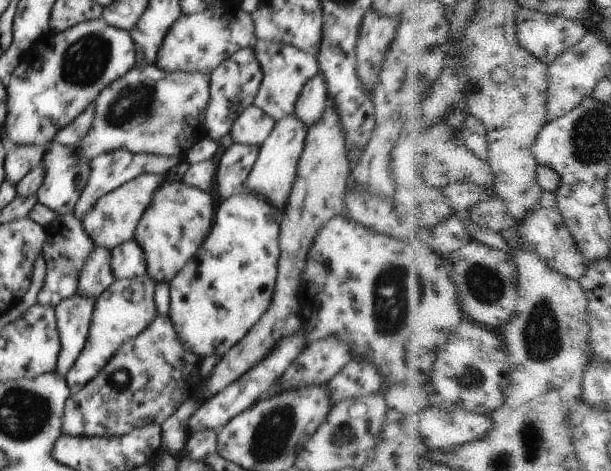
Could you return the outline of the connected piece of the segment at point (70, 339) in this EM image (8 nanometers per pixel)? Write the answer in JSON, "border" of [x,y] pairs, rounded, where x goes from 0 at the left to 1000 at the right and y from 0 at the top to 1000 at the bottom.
{"border":[[[121,624],[115,633],[105,633],[95,650],[90,650],[100,730],[90,788],[101,803],[108,803],[115,781],[121,777],[124,762],[137,743],[154,645],[157,645],[154,633],[137,633],[131,624]]]}

